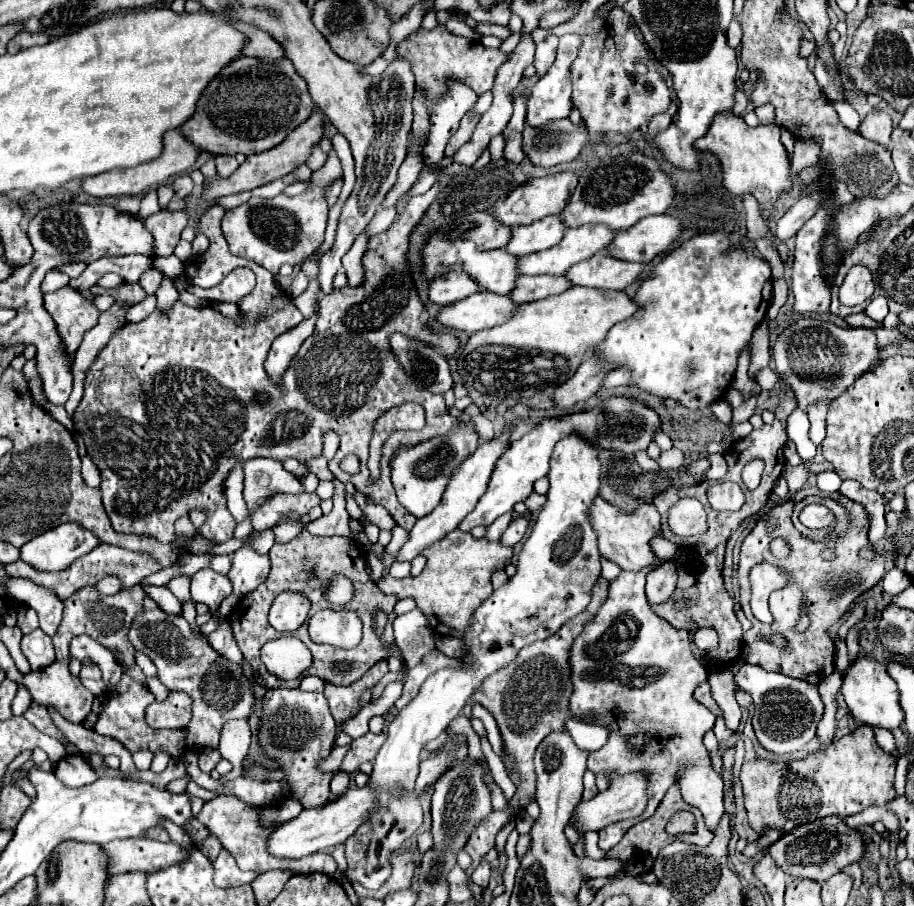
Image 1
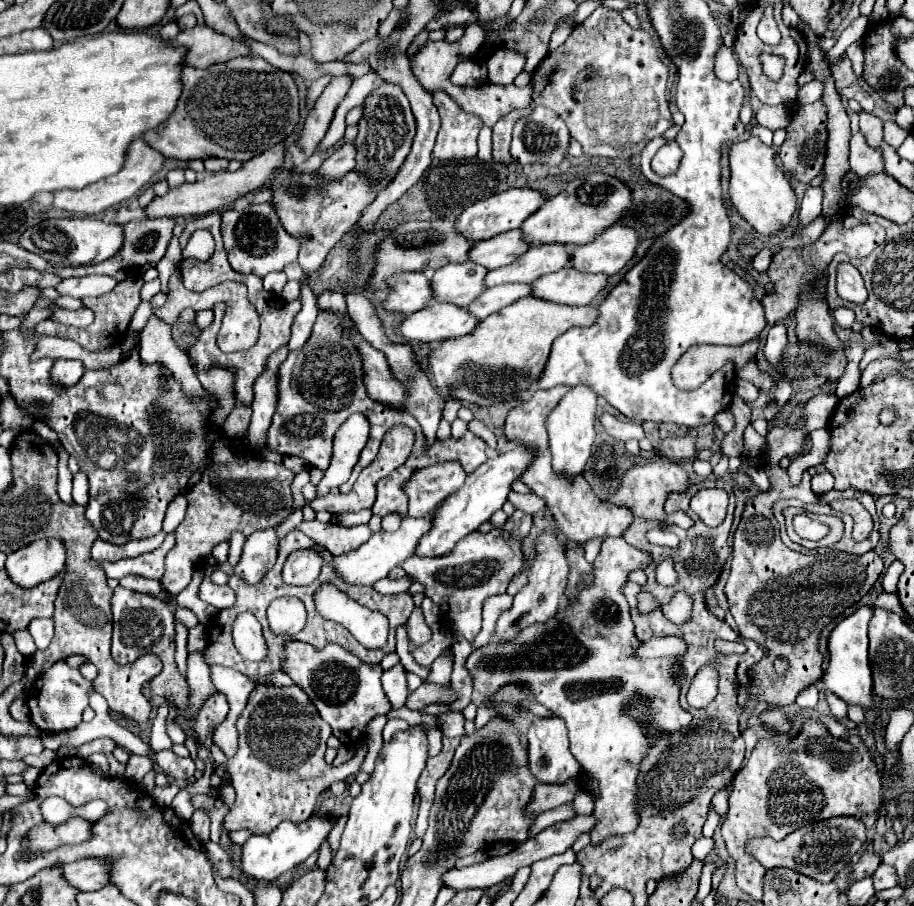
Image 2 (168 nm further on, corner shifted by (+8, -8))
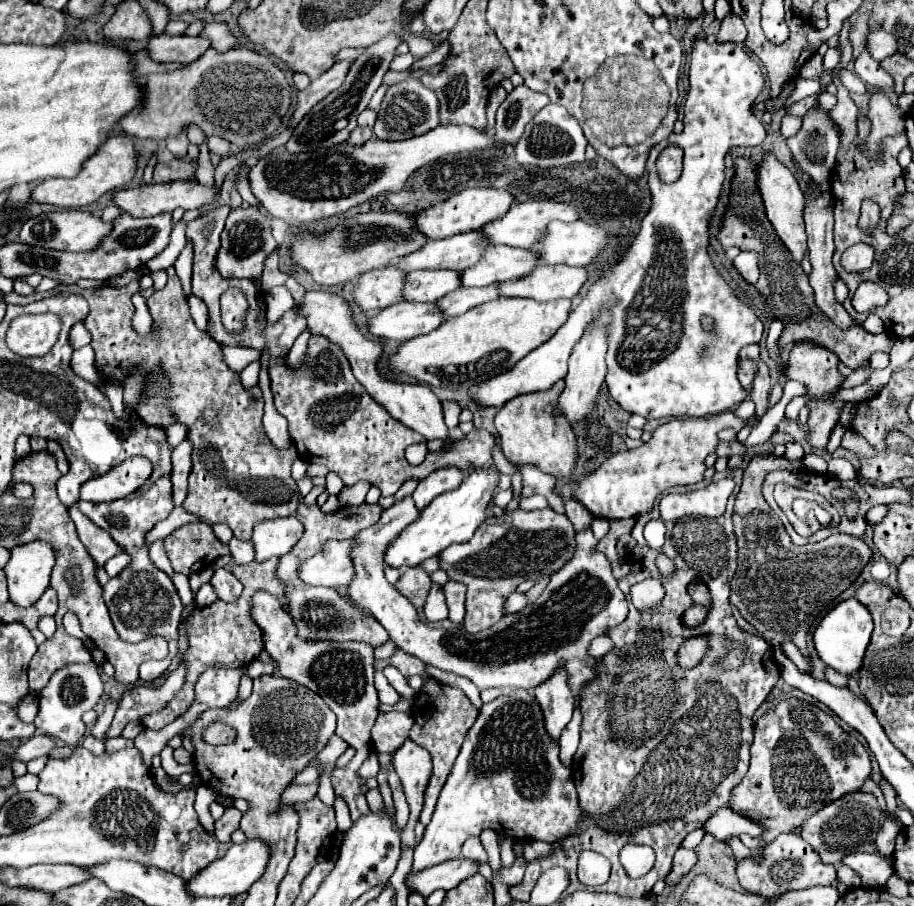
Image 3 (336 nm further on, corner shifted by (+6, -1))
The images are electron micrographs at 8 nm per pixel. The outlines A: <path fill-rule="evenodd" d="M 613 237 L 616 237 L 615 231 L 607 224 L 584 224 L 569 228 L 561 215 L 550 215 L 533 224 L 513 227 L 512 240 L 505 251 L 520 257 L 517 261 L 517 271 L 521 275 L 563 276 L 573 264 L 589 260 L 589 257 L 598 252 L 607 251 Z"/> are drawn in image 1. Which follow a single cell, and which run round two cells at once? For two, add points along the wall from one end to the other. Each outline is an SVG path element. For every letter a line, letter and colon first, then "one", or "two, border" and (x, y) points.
A: two, border (569, 228), (559, 242), (552, 247), (527, 253), (520, 257)

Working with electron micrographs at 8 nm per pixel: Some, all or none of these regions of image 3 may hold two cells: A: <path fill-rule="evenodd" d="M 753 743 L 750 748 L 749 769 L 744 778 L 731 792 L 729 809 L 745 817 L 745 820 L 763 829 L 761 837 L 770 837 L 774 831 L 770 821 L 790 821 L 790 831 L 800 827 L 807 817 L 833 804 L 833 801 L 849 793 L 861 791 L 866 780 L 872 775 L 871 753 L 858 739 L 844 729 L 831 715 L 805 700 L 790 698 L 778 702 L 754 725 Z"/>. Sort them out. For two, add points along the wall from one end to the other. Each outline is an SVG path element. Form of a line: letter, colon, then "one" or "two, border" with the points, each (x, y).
A: one

